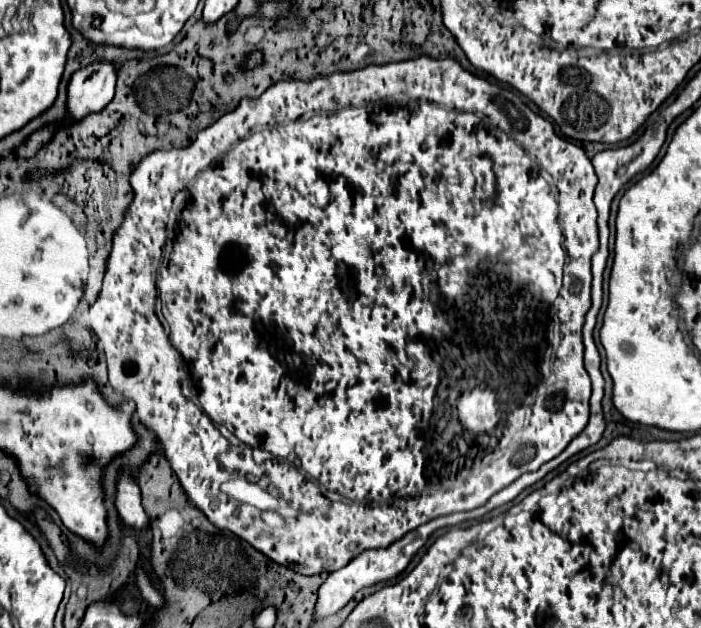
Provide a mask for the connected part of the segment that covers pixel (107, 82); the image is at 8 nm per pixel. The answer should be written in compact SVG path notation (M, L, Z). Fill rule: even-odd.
M97 61L73 73L67 99L69 121L79 121L85 115L103 109L113 99L115 81L117 63L109 61Z

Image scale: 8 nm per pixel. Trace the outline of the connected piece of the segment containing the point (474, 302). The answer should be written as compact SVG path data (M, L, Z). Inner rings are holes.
M423 55L387 65L367 65L357 71L335 71L333 75L315 77L311 81L279 81L261 97L241 99L235 111L203 129L187 149L153 151L145 155L133 169L129 183L135 197L127 207L123 223L113 235L103 289L89 311L91 327L107 353L109 387L119 403L125 399L135 401L135 417L157 435L163 455L169 459L183 491L187 493L187 501L215 527L227 529L245 539L271 561L301 575L337 571L365 549L387 547L435 517L481 507L491 495L509 487L523 473L537 471L543 463L557 457L587 425L591 381L583 367L581 327L585 313L591 307L591 257L599 249L597 211L593 205L597 177L593 165L581 147L557 137L553 125L531 111L513 91L465 71L455 59L433 59ZM183 190L186 190L185 199L183 203L177 203L173 233L169 233L167 239L165 228L173 197ZM159 255L158 297L163 303L163 317L169 321L171 341L155 313L155 275ZM555 305L559 307L557 317L561 321L561 343L557 349L547 333L553 331L551 321ZM179 355L187 361L189 379ZM543 365L553 369L549 381L547 373L543 373ZM511 373L515 383L519 373L523 379L519 381L521 385L511 385ZM185 381L191 381L195 397L183 393ZM465 391L469 391L469 409L467 421L461 421L459 409L463 407ZM215 425L225 425L237 439L243 439L253 449L261 447L275 458L257 464L251 449L230 445ZM285 459L299 471L305 471L319 485L343 495L355 505L331 505L331 509L335 509L331 513L325 513L325 505L312 509L301 506L302 475L299 473L299 479L297 473L293 486L286 485L282 478L276 480L278 472L274 471L275 467L268 466L284 464L280 461ZM293 508L298 512L294 517L290 514Z

